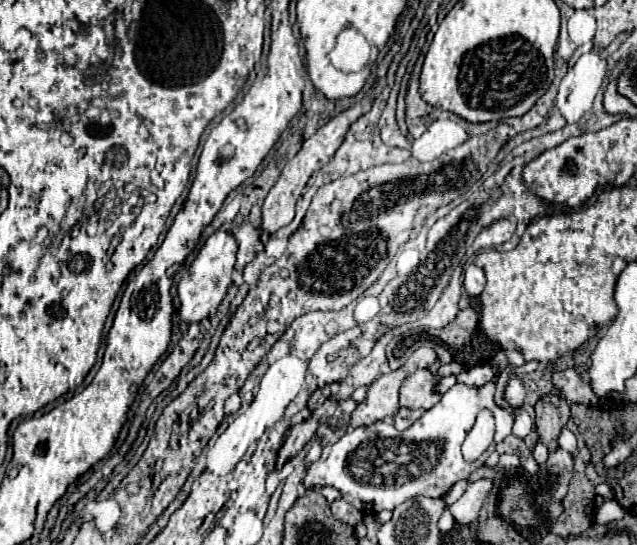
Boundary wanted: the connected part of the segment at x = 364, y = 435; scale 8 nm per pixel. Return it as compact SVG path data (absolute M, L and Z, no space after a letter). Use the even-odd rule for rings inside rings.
M494 382L474 388L466 384L454 384L442 400L426 410L408 430L398 432L390 422L374 422L370 426L360 426L348 430L336 444L328 444L322 450L318 462L308 466L304 478L306 488L332 486L344 500L364 514L378 514L380 510L394 510L398 504L412 500L414 496L444 498L446 492L462 478L468 478L478 470L484 460L494 452L496 444L512 434L512 414L494 404ZM488 408L496 422L496 434L490 448L474 462L462 458L460 446L474 426L476 414Z

